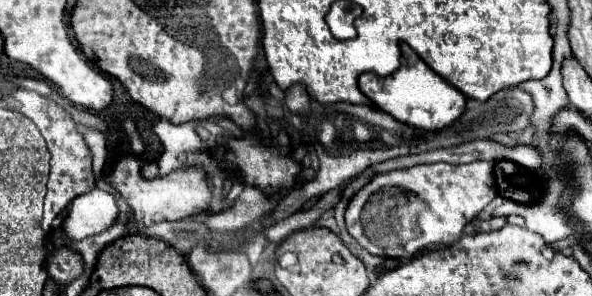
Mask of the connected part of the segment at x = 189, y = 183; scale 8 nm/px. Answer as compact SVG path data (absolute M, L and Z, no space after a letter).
M130 155L130 157L120 159L114 165L114 169L110 171L110 175L106 177L106 181L114 189L118 189L118 193L122 197L126 197L130 211L132 211L132 217L130 217L132 225L150 225L150 223L158 223L158 221L180 221L180 219L204 213L208 209L208 203L212 199L212 187L210 187L210 179L208 179L208 173L204 171L204 167L186 165L164 177L158 177L158 165L146 163L142 167L142 175L140 175L138 159Z

